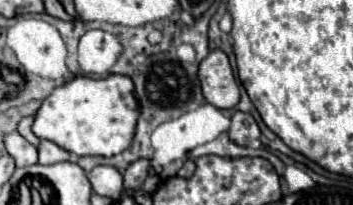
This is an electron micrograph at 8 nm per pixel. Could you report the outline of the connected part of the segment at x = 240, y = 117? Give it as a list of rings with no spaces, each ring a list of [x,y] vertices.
[[[236,112],[236,114],[232,116],[232,126],[230,126],[228,134],[230,134],[230,138],[232,138],[236,144],[240,144],[240,146],[250,146],[250,144],[258,142],[258,138],[260,138],[260,128],[258,128],[256,120],[254,120],[250,114],[246,114],[246,112]]]

